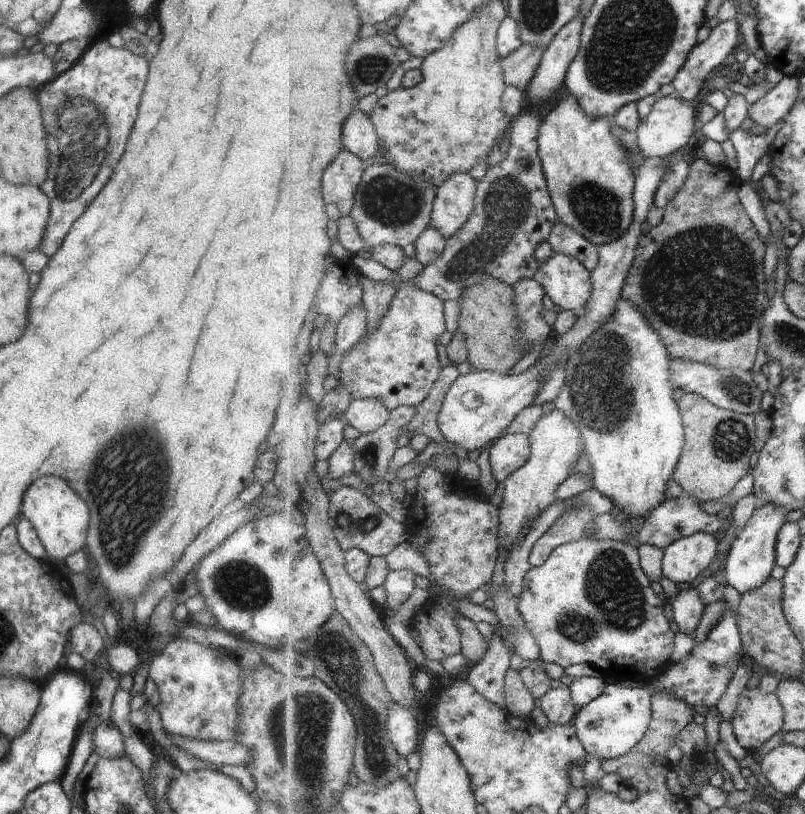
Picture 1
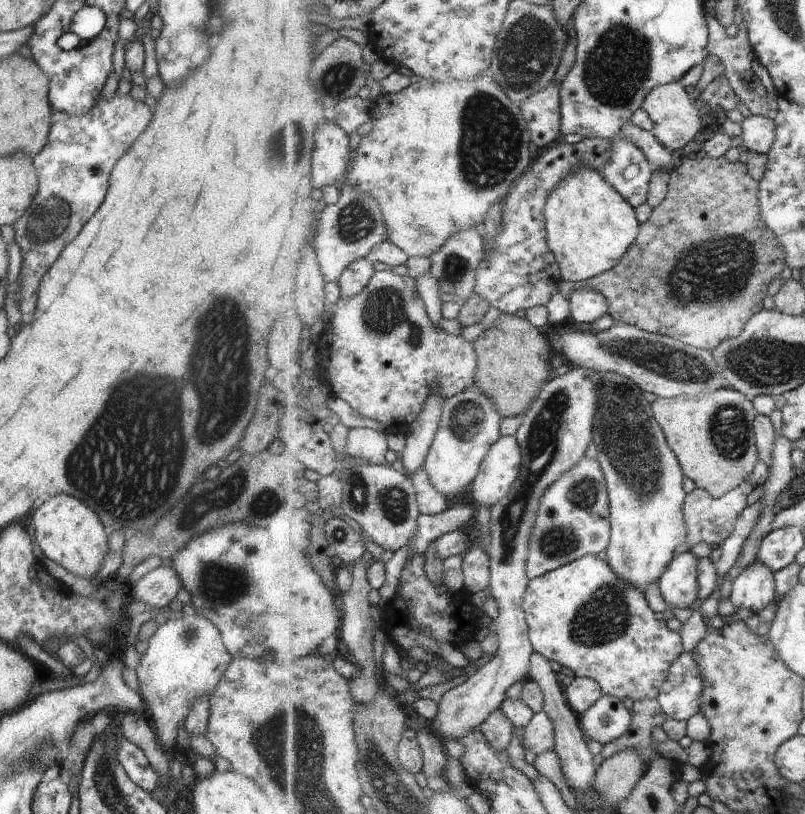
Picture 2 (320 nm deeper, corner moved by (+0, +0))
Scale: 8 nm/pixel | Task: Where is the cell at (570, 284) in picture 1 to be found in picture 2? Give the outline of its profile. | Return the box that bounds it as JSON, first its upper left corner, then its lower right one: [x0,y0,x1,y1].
[569,289,609,324]

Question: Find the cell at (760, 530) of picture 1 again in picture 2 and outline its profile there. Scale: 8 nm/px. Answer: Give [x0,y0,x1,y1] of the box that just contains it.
[730,561,779,621]

